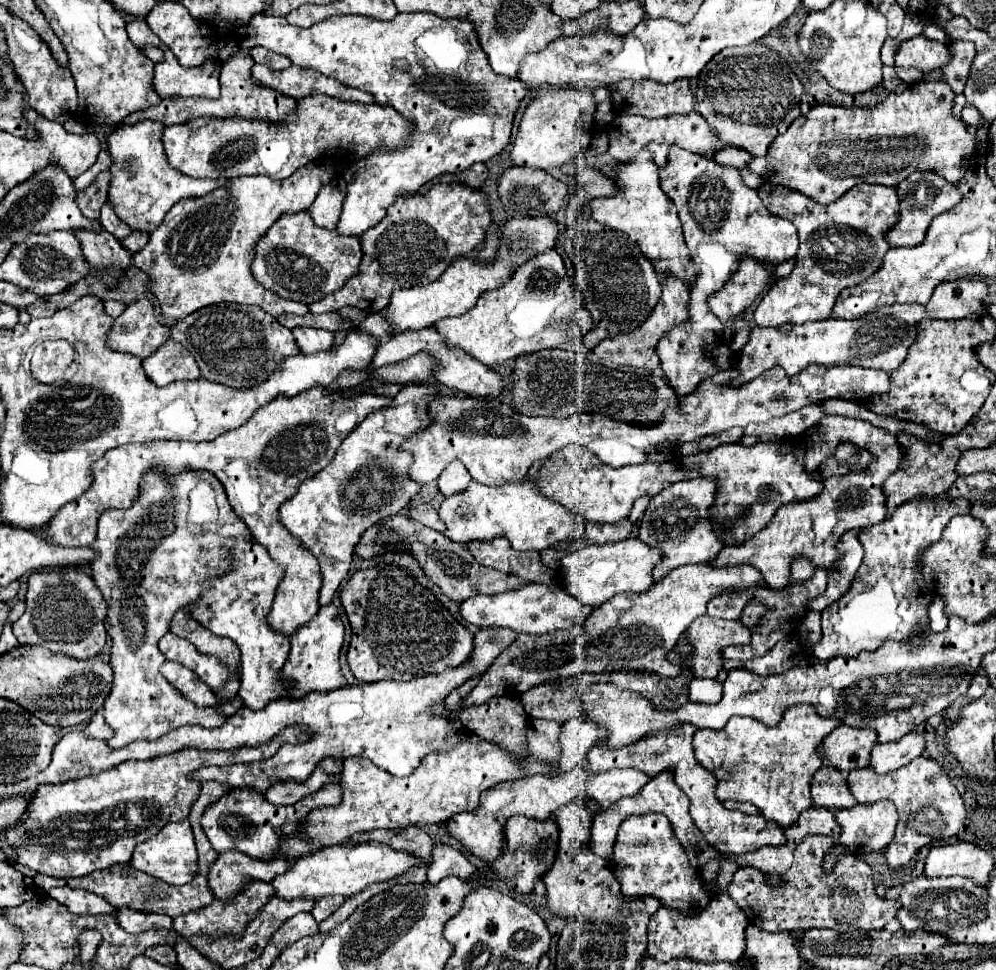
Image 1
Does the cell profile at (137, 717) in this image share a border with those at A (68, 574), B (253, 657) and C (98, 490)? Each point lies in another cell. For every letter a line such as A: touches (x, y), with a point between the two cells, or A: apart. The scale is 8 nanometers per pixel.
A: touches (106, 603)
B: touches (224, 574)
C: touches (124, 508)

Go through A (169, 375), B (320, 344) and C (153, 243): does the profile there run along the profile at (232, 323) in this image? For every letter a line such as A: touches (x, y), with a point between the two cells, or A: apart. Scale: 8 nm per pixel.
A: touches (189, 352)
B: touches (295, 341)
C: touches (227, 302)

